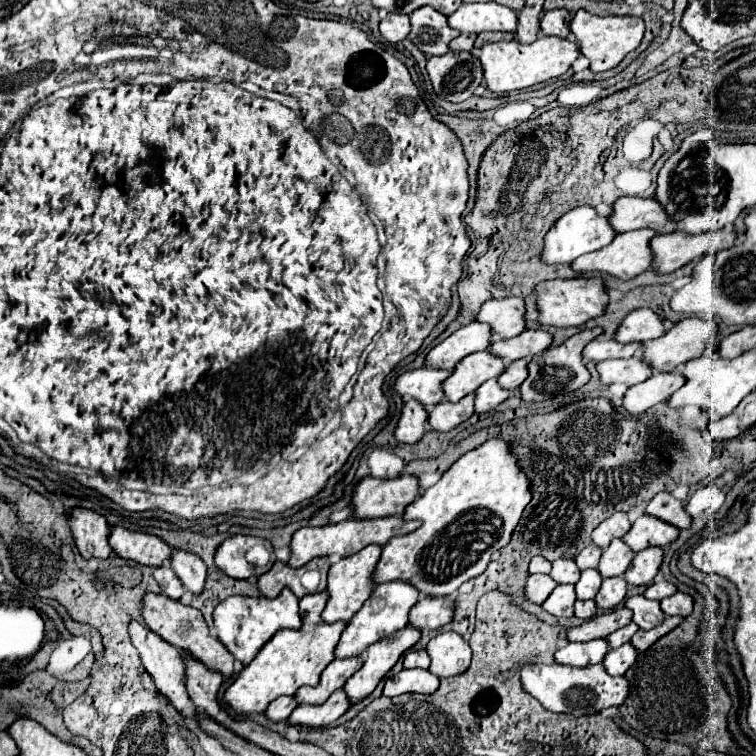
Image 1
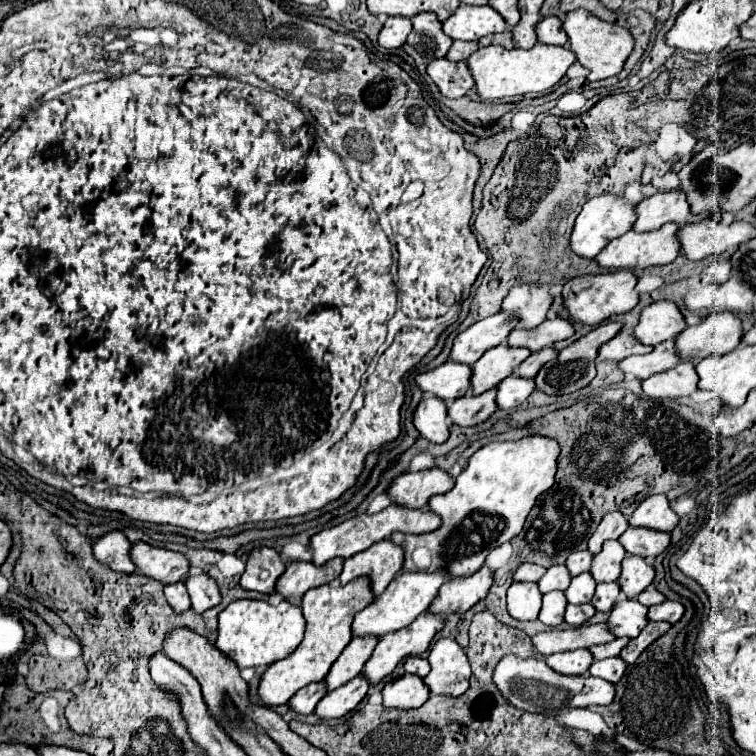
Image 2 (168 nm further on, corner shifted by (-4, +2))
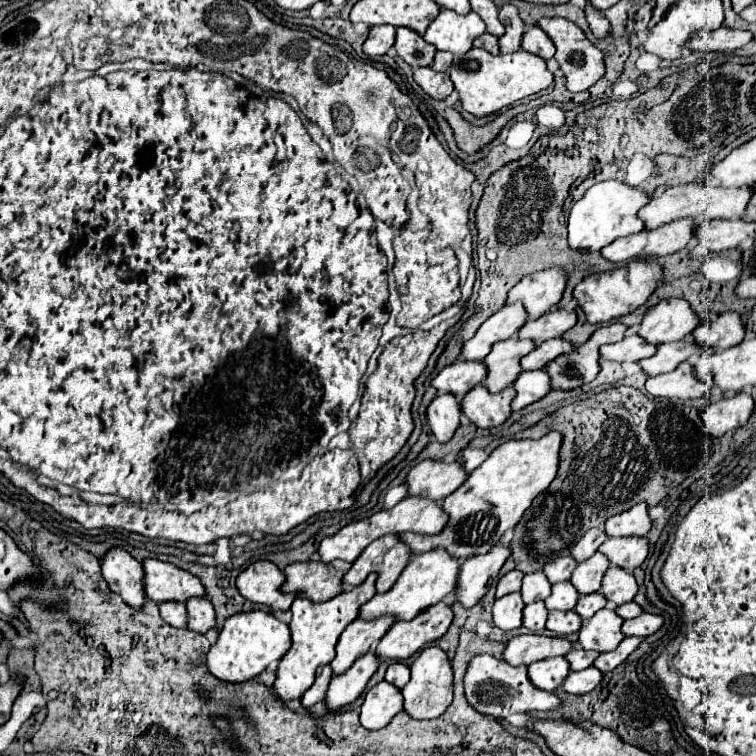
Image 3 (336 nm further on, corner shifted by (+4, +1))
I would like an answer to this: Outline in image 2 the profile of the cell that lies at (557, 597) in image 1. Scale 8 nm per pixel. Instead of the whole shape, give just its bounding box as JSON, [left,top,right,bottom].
[540,590,566,626]

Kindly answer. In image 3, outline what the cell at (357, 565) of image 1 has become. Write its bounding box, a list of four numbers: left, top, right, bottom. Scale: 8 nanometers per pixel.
[344,535,410,593]

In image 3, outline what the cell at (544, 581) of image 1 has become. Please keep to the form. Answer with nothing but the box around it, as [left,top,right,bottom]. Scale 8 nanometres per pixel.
[492,593,524,631]

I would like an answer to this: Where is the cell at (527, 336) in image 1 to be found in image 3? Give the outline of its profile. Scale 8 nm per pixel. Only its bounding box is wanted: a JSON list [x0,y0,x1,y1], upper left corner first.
[520,309,578,343]

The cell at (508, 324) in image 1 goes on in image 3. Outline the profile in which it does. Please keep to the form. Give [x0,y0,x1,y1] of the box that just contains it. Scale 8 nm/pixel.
[508,267,568,319]

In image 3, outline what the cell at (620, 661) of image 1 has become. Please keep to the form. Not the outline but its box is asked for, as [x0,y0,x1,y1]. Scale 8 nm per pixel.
[562,667,602,695]

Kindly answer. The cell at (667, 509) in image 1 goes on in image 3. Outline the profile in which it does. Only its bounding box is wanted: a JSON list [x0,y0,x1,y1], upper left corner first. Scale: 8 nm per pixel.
[604,503,652,537]

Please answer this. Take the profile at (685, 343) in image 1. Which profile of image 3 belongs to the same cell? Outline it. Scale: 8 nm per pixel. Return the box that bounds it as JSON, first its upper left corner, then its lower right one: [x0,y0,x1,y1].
[694,311,744,349]

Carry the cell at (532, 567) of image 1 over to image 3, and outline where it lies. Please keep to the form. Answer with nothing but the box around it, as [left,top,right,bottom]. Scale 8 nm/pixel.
[496,569,524,599]

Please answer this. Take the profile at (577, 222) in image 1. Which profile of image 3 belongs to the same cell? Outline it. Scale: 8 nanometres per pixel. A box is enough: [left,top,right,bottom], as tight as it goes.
[568,181,650,251]

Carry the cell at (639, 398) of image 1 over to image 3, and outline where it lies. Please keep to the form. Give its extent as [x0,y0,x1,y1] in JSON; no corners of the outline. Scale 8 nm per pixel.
[646,361,712,399]

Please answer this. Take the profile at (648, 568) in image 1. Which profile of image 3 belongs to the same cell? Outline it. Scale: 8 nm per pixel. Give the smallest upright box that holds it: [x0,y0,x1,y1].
[600,565,638,605]

